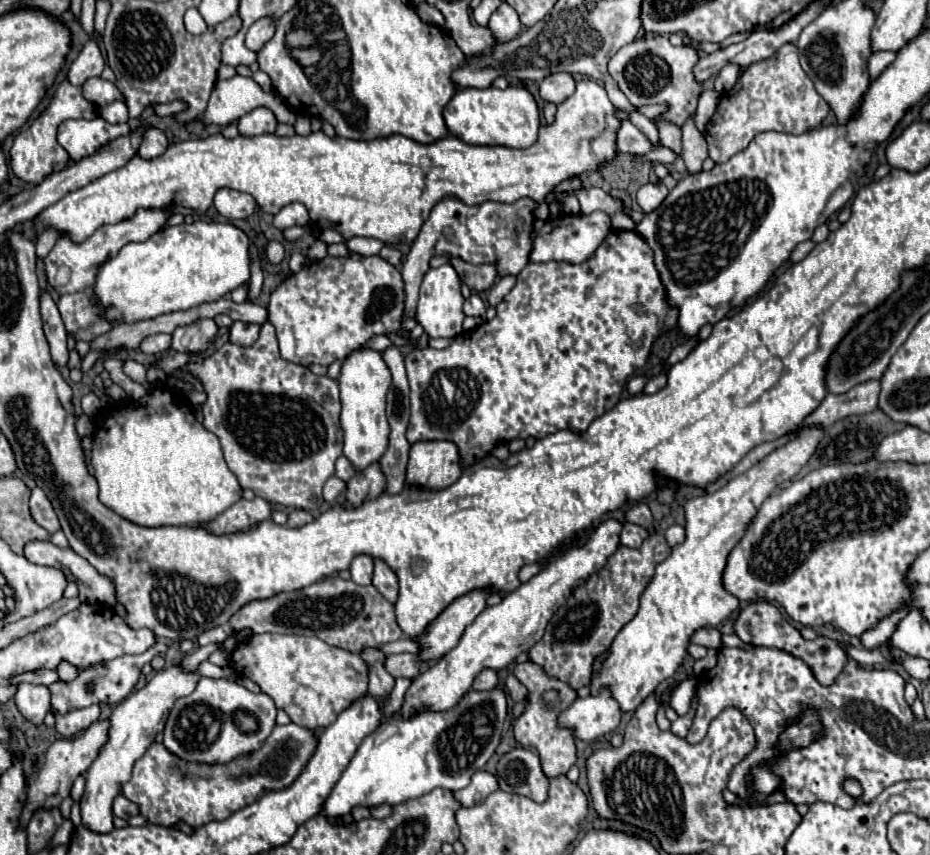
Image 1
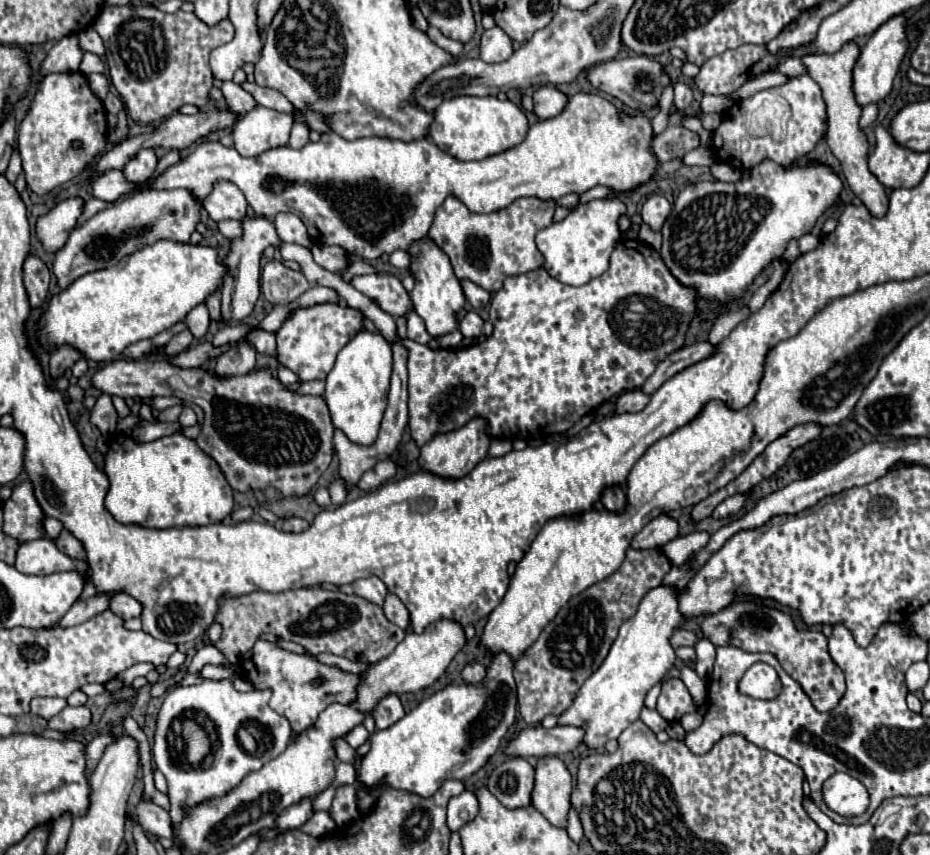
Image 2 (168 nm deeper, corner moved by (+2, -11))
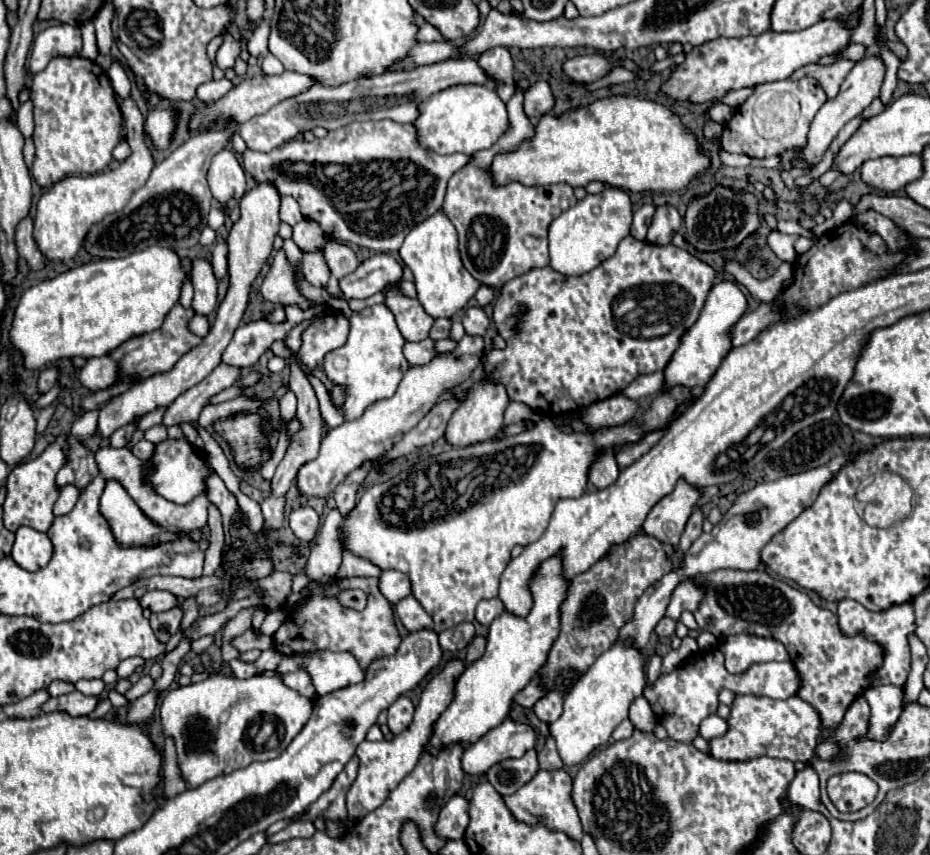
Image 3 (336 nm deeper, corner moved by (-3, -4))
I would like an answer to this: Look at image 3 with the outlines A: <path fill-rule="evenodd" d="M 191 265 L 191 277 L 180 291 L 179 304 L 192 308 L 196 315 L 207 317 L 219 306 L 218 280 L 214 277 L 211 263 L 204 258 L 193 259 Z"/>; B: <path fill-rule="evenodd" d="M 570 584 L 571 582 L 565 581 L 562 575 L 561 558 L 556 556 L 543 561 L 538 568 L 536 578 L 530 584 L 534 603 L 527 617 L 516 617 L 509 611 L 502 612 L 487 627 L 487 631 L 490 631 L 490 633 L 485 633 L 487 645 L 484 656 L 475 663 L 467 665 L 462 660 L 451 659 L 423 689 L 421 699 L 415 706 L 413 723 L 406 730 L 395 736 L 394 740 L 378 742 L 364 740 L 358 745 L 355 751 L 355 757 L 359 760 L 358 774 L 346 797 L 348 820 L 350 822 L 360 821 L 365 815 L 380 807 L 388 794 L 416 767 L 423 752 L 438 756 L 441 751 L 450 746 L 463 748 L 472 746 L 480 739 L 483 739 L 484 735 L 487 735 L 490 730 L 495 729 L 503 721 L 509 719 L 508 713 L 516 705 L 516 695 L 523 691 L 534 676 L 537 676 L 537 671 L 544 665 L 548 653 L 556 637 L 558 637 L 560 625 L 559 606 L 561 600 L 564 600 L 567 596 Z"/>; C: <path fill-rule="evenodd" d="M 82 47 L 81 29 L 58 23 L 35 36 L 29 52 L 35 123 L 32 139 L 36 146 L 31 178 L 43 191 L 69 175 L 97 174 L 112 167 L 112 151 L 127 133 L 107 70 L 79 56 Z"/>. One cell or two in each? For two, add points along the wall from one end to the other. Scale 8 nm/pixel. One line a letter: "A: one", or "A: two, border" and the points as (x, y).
A: two, border (191, 277), (193, 299), (190, 307)
B: two, border (466, 665), (453, 682), (449, 702), (431, 724), (431, 729), (423, 745), (424, 751)
C: two, border (78, 56), (59, 55), (53, 57), (41, 70), (31, 76)

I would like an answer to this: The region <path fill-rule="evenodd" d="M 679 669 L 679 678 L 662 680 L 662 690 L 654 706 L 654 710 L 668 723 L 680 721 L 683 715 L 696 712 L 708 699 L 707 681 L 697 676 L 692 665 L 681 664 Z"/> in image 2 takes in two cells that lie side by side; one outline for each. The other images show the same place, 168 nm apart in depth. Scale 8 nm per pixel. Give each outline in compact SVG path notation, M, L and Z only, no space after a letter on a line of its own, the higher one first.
M681 664L679 669L681 671L679 678L683 680L687 689L689 689L689 693L691 693L691 697L695 701L696 707L700 707L706 703L706 699L708 699L707 681L697 676L692 665Z
M672 677L662 680L662 690L654 710L671 723L680 721L685 714L696 712L697 707L683 680Z

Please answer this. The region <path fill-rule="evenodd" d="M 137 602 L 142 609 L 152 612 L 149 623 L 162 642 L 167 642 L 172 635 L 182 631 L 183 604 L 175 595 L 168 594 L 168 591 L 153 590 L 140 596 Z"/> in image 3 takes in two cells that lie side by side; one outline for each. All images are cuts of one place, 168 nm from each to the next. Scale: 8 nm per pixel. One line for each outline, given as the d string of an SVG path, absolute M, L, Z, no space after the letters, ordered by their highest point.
M153 590L137 599L142 609L150 609L152 613L168 611L169 608L179 604L179 599L175 595L168 594L168 591Z
M179 603L169 608L168 611L152 613L149 623L158 639L162 640L162 642L167 642L172 635L182 631L181 623L183 622L183 617L183 604Z

